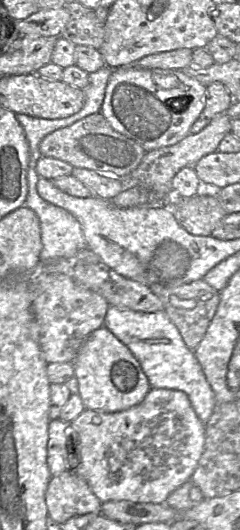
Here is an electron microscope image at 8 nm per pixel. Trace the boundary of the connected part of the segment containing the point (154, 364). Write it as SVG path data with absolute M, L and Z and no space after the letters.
M110 305L104 318L104 327L128 347L139 362L151 388L186 393L197 417L206 425L217 405L215 394L194 350L186 346L179 330L163 310L146 313Z

